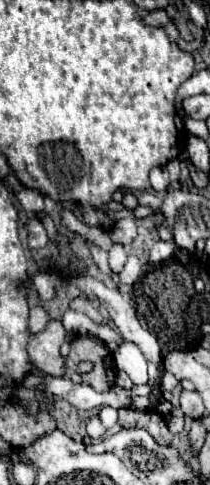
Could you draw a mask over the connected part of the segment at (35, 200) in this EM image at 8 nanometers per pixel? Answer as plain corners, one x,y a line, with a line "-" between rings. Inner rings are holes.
21,189
19,195
17,195
21,207
27,211
27,213
37,213
37,211
43,211
45,205
43,205
43,195
39,191
33,191
33,189

